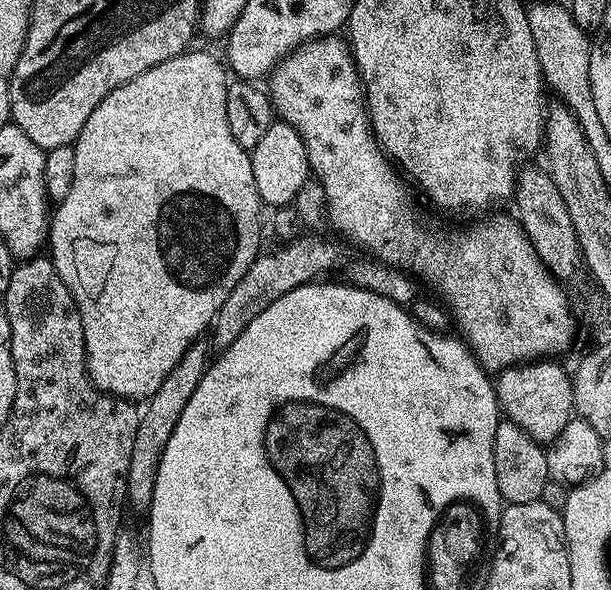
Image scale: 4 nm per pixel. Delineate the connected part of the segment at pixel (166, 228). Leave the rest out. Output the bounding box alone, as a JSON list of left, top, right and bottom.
[48,50,264,402]

